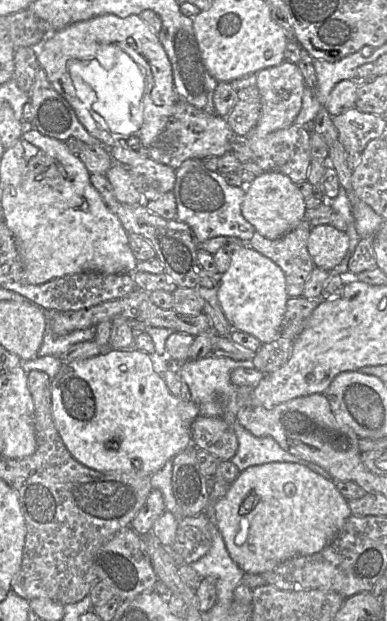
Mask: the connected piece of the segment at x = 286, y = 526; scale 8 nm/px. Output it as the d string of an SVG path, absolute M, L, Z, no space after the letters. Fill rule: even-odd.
M271 462L263 465L252 466L241 471L235 481L230 484L226 495L215 502L214 513L216 524L222 533L227 551L232 560L243 570L243 572L259 575L274 569L276 566L291 557L297 555L312 555L320 552L341 534L345 522L351 516L348 501L339 492L335 482L323 478L321 475L315 473L302 464L291 462Z

